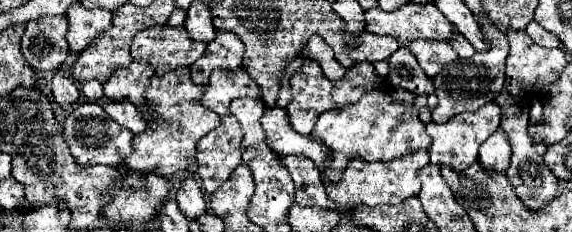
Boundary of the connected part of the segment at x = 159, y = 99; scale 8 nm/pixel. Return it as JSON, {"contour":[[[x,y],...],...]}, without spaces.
{"contour":[[[178,68],[162,76],[154,74],[144,92],[144,100],[152,110],[152,116],[148,118],[146,130],[134,136],[132,154],[118,166],[128,170],[154,170],[160,176],[174,176],[184,168],[192,168],[192,172],[196,172],[196,142],[220,124],[220,116],[200,104],[204,90],[204,86],[192,84],[188,68]]]}

